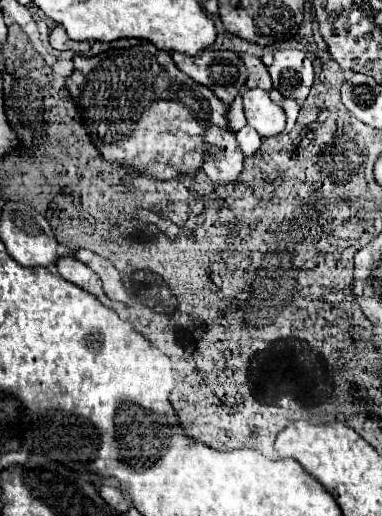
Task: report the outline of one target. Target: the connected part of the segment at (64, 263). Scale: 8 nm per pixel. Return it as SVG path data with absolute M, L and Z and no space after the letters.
M58 257L56 261L56 271L60 277L64 277L66 281L90 291L92 295L96 295L98 299L104 297L104 291L102 291L102 283L98 279L98 275L86 267L84 263L80 263L78 259L74 257Z

